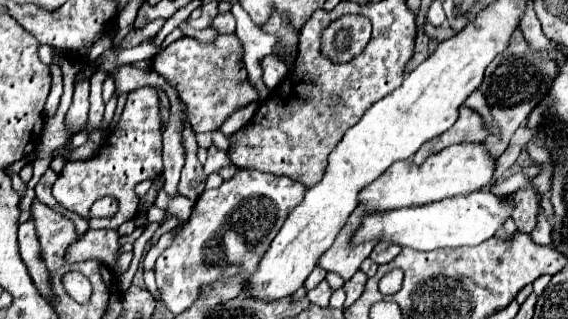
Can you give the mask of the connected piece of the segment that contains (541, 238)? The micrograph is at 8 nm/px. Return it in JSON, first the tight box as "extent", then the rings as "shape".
{"extent":[530,212,552,246],"shape":[[[540,212],[540,216],[538,216],[538,226],[536,226],[536,230],[530,234],[532,236],[532,240],[536,242],[536,244],[542,244],[542,246],[550,246],[552,242],[552,226],[548,224],[548,220],[546,220],[546,216]]]}

